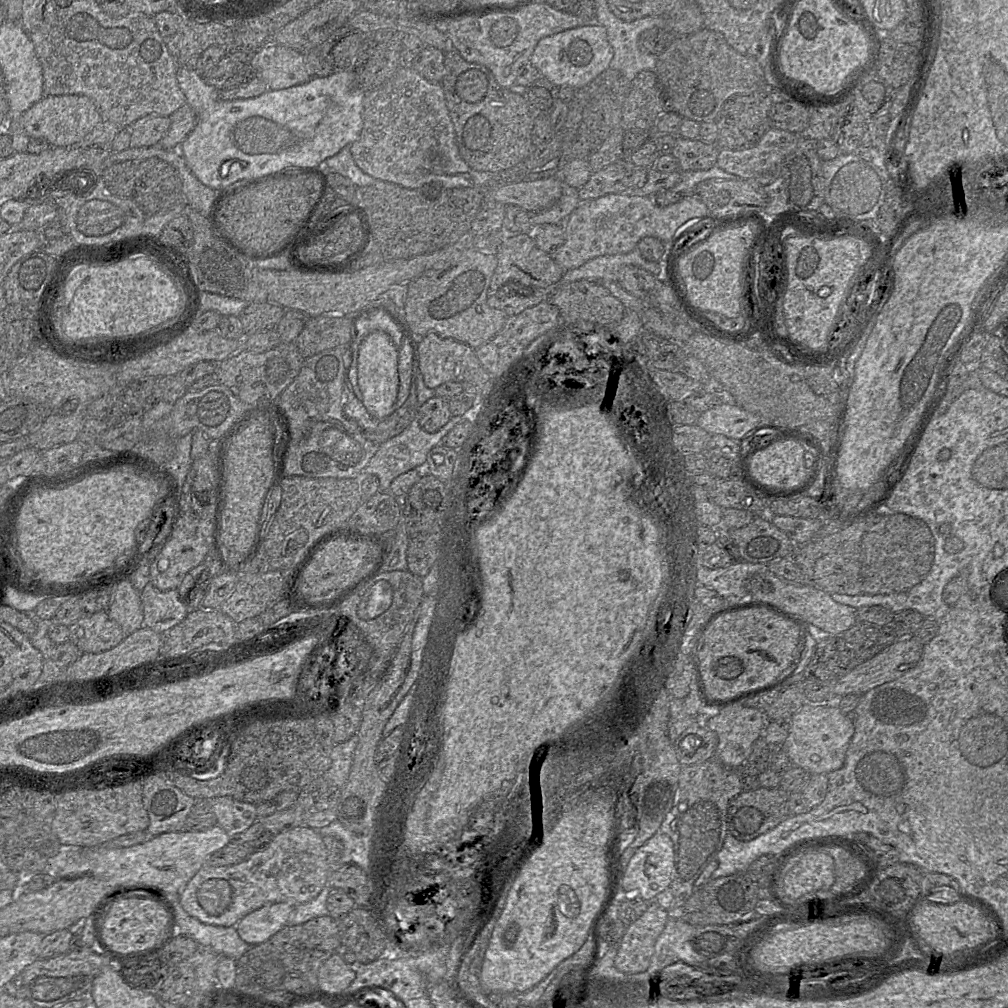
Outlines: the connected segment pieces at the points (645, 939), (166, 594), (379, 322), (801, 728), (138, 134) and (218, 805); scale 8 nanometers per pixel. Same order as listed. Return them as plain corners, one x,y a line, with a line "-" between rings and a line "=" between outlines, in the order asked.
648,903
647,910
627,927
618,947
615,967
625,974
644,972
649,967
655,942
669,918
668,911
=
149,582
141,592
144,614
143,627
164,633
182,622
188,608
182,602
177,589
161,591
=
370,308
354,315
355,339
352,341
352,361
358,361
359,345
364,338
374,331
383,331
390,336
399,349
403,343
403,335
395,324
393,316
384,308
=
836,702
806,703
790,718
790,730
782,744
792,765
802,767
811,774
828,774
840,769
854,734
852,715
844,714
=
145,116
130,125
131,147
156,146
167,134
171,125
170,117
=
229,796
214,797
206,800
217,818
217,826
228,835
237,837
257,820
256,805
238,801

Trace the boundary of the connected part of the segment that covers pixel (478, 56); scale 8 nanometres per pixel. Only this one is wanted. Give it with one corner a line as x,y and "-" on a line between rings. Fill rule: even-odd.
539,1
514,13
491,13
450,20
445,23
445,33
453,48
464,60
485,66
499,85
510,88
516,81
519,69
529,62
537,43
542,38
590,22
596,21
584,20

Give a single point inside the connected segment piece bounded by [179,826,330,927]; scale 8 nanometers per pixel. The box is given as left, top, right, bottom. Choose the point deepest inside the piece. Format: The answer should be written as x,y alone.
295,867

